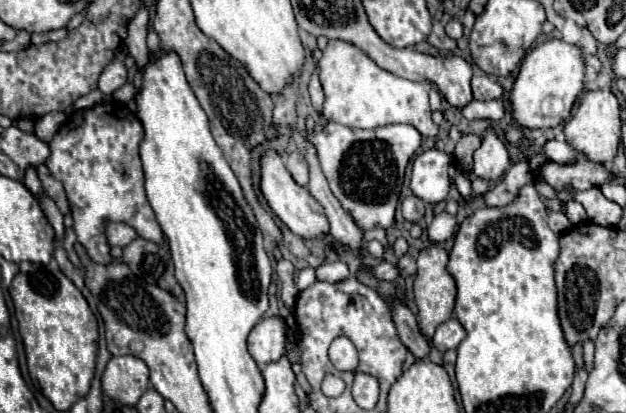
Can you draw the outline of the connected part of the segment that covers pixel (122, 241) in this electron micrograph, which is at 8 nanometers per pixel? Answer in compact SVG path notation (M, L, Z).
M106 223L106 239L110 245L118 245L118 247L126 247L132 239L136 237L134 229L130 229L130 225L126 223Z

